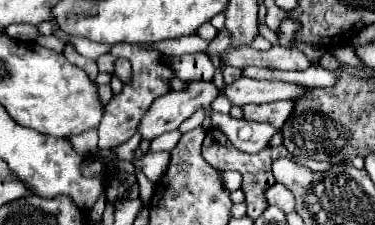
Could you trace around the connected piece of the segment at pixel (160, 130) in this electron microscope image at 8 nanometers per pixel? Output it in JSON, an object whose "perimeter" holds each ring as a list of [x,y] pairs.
{"perimeter":[[[189,82],[187,90],[177,92],[169,90],[165,96],[157,98],[151,108],[141,118],[141,124],[137,126],[137,132],[145,140],[153,140],[165,132],[171,132],[179,128],[183,120],[187,120],[197,108],[207,108],[207,118],[203,122],[205,130],[211,128],[211,102],[217,96],[217,88],[213,82]]]}

